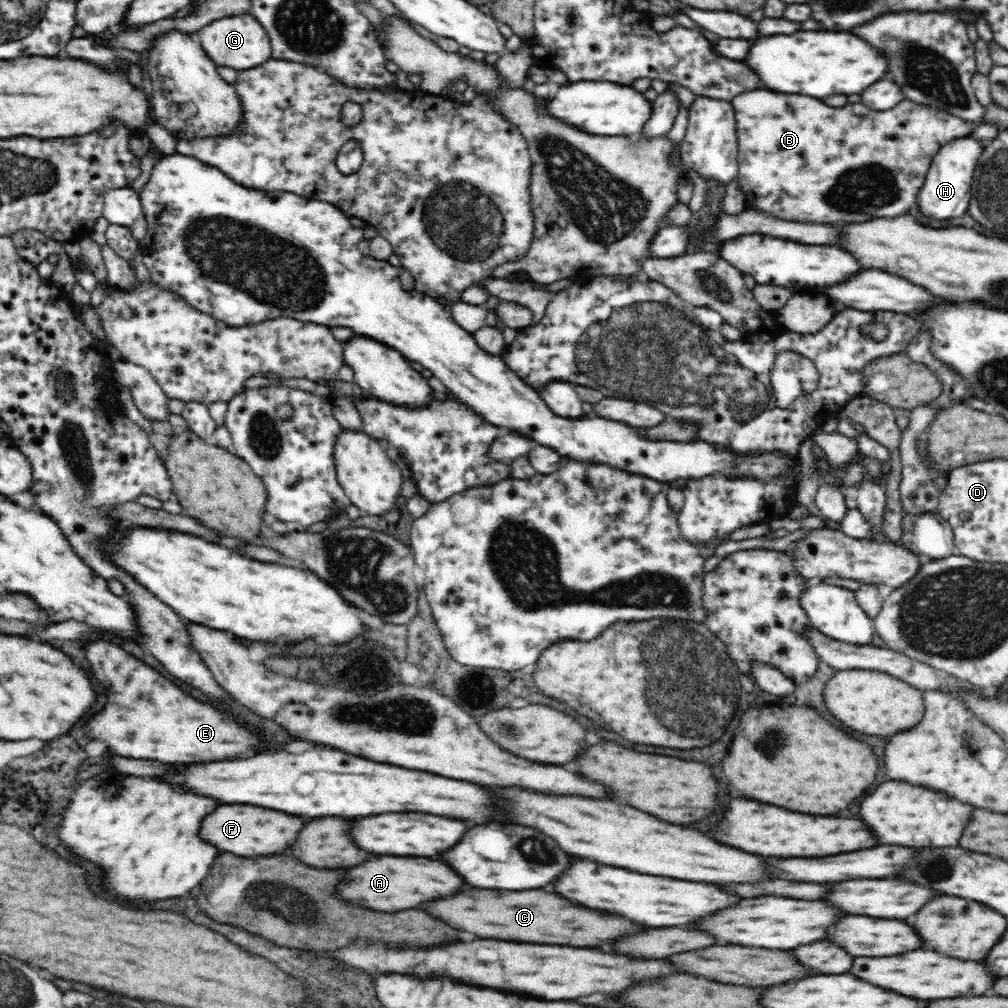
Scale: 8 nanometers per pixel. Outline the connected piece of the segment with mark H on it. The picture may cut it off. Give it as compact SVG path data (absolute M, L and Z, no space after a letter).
M972 136L954 139L944 144L929 163L924 183L921 184L921 188L916 194L922 214L932 216L936 220L956 218L956 216L966 214L970 198L972 198L970 182L973 182L973 170L980 158L980 150L984 150L984 146L978 140L974 140Z

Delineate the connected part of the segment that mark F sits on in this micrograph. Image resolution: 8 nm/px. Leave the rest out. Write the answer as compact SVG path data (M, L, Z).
M224 804L202 822L200 836L208 844L220 848L220 851L226 850L238 856L278 854L284 852L284 846L294 844L304 824L306 824L304 818L290 816L278 810L268 810L262 806L248 806L248 804Z

